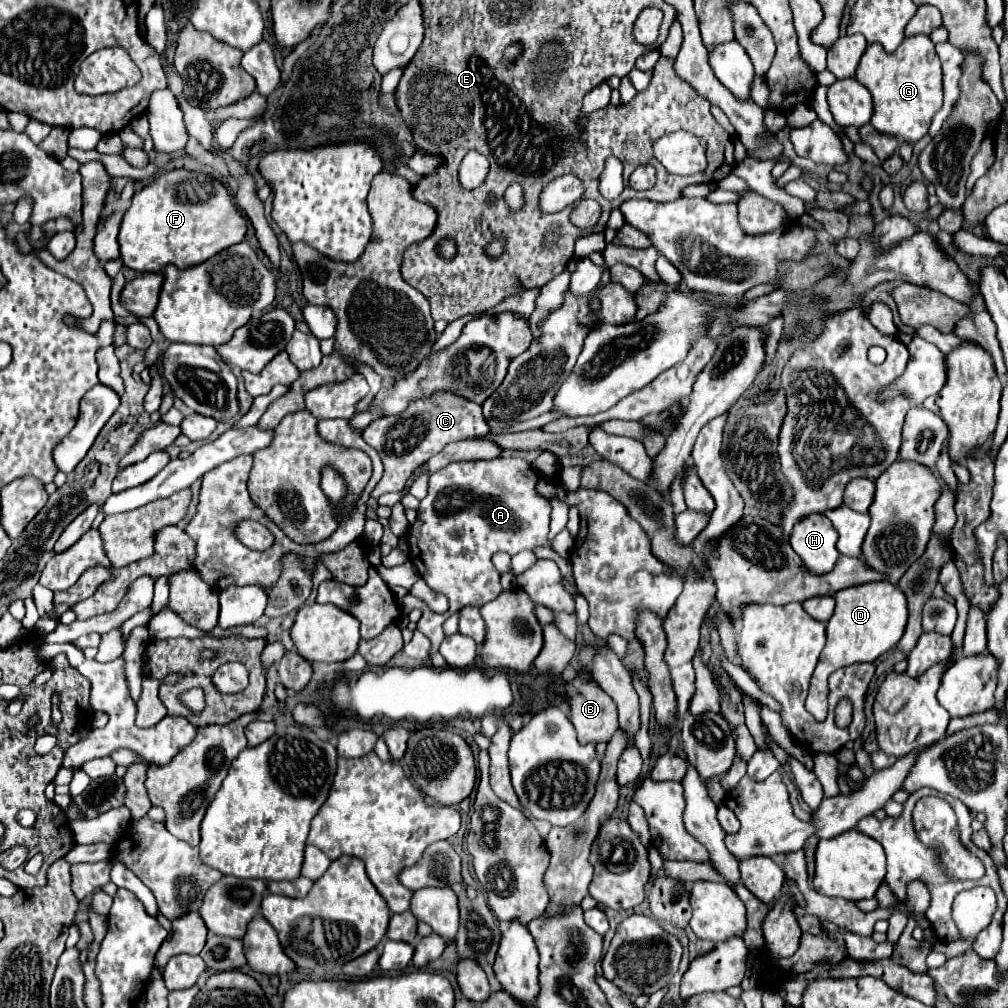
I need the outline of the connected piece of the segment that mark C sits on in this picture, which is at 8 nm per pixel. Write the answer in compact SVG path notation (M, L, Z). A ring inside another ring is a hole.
M434 394L428 400L420 400L410 404L402 414L396 416L384 416L380 420L374 420L364 430L364 440L374 446L384 462L384 476L376 484L372 496L382 496L386 492L400 492L404 488L404 482L410 478L410 474L424 464L428 458L438 454L446 444L486 436L488 434L488 422L484 422L482 406L476 402L468 402L466 398L460 398L456 394ZM406 434L416 434L416 444L408 440Z

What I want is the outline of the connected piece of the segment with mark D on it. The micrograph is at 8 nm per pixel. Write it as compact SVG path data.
M888 580L882 582L868 582L868 584L858 584L844 588L836 592L834 596L836 608L832 618L828 620L826 626L826 646L818 658L812 682L810 682L810 692L806 698L806 710L822 722L828 712L828 682L826 678L848 664L856 662L874 662L880 654L888 652L898 644L898 640L904 634L906 628L906 596L898 586L892 586Z

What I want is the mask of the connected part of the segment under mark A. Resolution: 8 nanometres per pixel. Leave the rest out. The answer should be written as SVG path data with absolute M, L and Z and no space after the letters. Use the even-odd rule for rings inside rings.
M498 456L494 460L468 460L468 462L452 462L446 468L434 472L428 482L428 496L420 502L418 518L410 528L408 534L408 558L416 566L418 574L426 580L428 588L436 594L444 594L450 602L450 608L444 614L436 614L427 604L419 598L407 594L398 599L403 615L418 609L422 611L422 618L418 622L418 630L432 642L434 656L440 648L440 642L444 638L442 622L456 614L462 606L482 606L490 600L494 600L502 586L498 582L498 570L492 564L492 554L506 552L510 556L522 552L522 550L536 550L538 546L548 544L548 532L550 532L550 502L538 494L536 490L538 474L532 470L532 466L522 458L504 458Z

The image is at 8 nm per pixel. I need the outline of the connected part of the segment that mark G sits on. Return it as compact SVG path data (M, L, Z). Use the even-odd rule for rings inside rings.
M910 36L892 54L884 52L880 44L868 44L864 58L856 70L856 80L862 82L874 98L872 126L914 144L920 140L942 106L942 70L940 58L936 58L934 42L930 36Z

